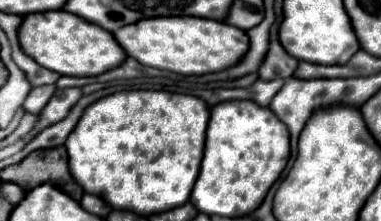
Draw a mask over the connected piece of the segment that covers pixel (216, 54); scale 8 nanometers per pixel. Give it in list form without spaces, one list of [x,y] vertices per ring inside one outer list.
[[[159,16],[149,20],[139,20],[137,24],[127,24],[119,28],[115,40],[121,44],[127,56],[137,62],[161,70],[171,70],[177,74],[209,74],[225,70],[247,52],[247,34],[219,20],[205,20],[193,16]]]

